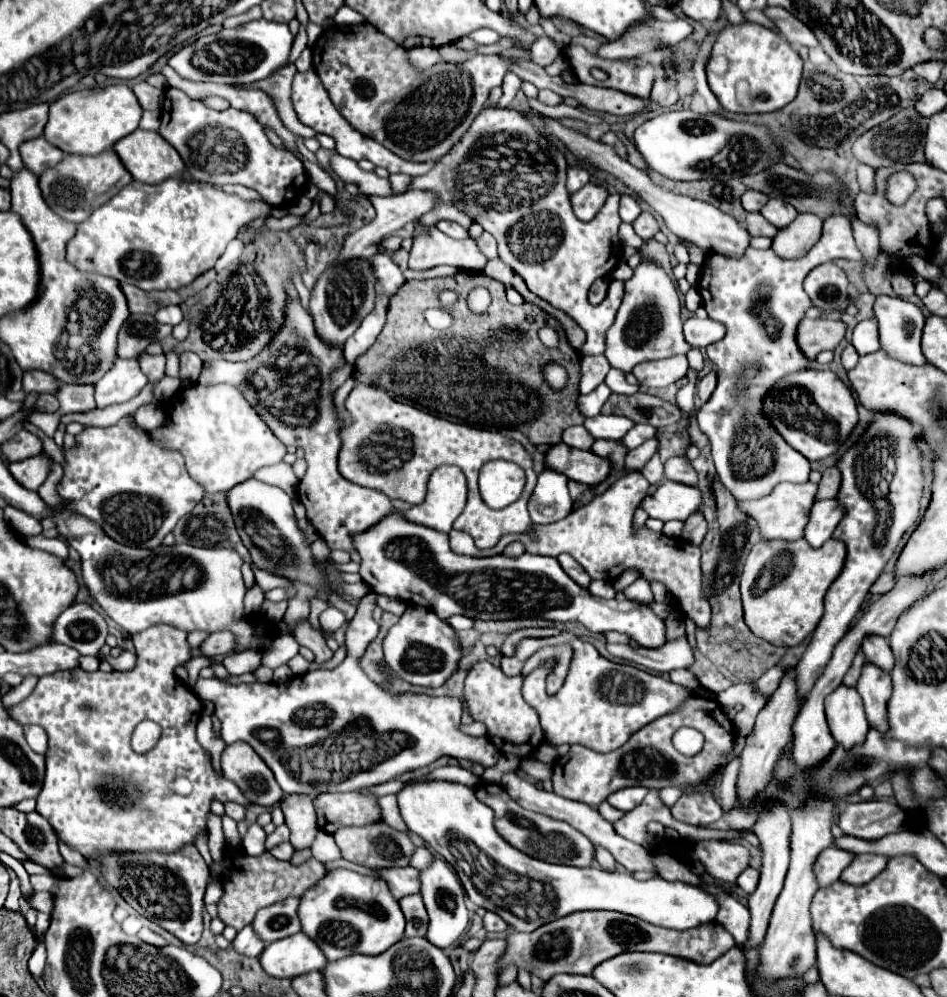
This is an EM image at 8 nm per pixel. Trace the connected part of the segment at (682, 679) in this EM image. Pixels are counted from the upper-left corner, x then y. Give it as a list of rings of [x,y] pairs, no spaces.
[[[673,669],[669,673],[669,677],[671,677],[673,683],[679,683],[683,687],[697,687],[699,685],[697,679],[695,679],[695,675],[689,669]]]

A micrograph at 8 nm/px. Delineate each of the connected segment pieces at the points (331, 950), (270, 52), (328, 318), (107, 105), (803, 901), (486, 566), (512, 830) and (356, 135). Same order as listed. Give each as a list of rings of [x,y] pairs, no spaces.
[[[331,869],[299,899],[299,921],[329,961],[351,953],[379,955],[403,939],[405,917],[383,879],[367,877],[349,869]]]
[[[267,19],[251,21],[235,29],[223,29],[219,35],[201,37],[193,45],[177,51],[169,65],[185,79],[199,83],[251,83],[269,77],[289,61],[293,33],[289,25]]]
[[[351,259],[343,261],[339,265],[333,265],[325,269],[313,291],[311,291],[311,317],[315,323],[315,333],[321,341],[325,341],[331,347],[343,345],[347,337],[355,333],[359,323],[373,311],[375,305],[375,289],[373,289],[373,275],[371,265],[365,259]]]
[[[109,85],[103,89],[67,93],[49,107],[49,121],[43,137],[67,155],[99,155],[111,149],[119,139],[133,133],[141,119],[141,105],[127,85]]]
[[[813,799],[803,809],[795,809],[791,813],[791,863],[789,873],[785,877],[785,887],[775,903],[769,929],[761,947],[761,965],[757,975],[761,979],[779,979],[779,977],[801,977],[815,963],[815,933],[811,927],[809,903],[817,893],[817,881],[813,875],[813,863],[817,855],[827,849],[833,841],[831,823],[835,821],[835,809],[831,807],[831,799]]]
[[[389,515],[367,533],[361,533],[355,539],[357,551],[361,555],[361,577],[363,581],[379,595],[387,595],[391,599],[401,599],[407,605],[421,605],[425,609],[435,611],[441,619],[449,619],[453,615],[467,615],[473,619],[521,619],[521,617],[541,617],[549,621],[581,621],[591,633],[605,631],[621,631],[627,633],[641,647],[661,647],[665,643],[665,625],[659,619],[649,603],[639,601],[615,601],[601,599],[591,595],[585,587],[577,585],[559,565],[555,557],[541,557],[523,553],[519,557],[469,557],[451,551],[449,537],[435,529],[409,523],[399,519],[399,515]]]
[[[483,783],[477,787],[475,793],[477,793],[479,801],[483,801],[485,805],[489,805],[495,811],[495,829],[501,833],[501,837],[507,843],[511,843],[513,847],[517,847],[519,851],[523,851],[531,857],[539,857],[539,859],[549,861],[549,863],[591,867],[593,857],[595,857],[595,847],[583,833],[579,833],[569,823],[519,807],[517,801],[513,801],[501,785]]]
[[[313,69],[307,71],[307,73],[297,73],[297,75],[295,75],[295,79],[293,79],[293,97],[291,97],[291,99],[293,99],[293,107],[295,107],[295,111],[297,111],[299,119],[301,119],[301,123],[309,125],[309,127],[315,129],[317,133],[325,133],[325,135],[333,137],[335,143],[337,143],[337,153],[343,155],[343,157],[349,157],[349,159],[353,159],[353,161],[367,159],[367,161],[371,161],[373,165],[387,169],[389,173],[405,173],[405,175],[411,175],[411,177],[423,175],[423,173],[427,173],[427,171],[433,167],[433,163],[409,163],[409,161],[403,161],[403,159],[395,157],[389,149],[385,149],[383,145],[379,145],[375,139],[371,139],[371,137],[367,137],[367,135],[361,135],[361,133],[359,133],[353,125],[349,125],[349,123],[341,117],[341,113],[335,109],[335,105],[331,103],[327,91],[323,89],[323,85],[321,85],[321,81],[319,81],[319,77],[317,77],[317,73],[315,73]]]

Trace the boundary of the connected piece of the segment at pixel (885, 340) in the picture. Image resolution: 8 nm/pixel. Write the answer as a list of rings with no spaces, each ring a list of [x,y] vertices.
[[[879,295],[875,299],[875,305],[873,305],[873,313],[875,313],[875,319],[879,323],[879,341],[881,341],[881,349],[897,359],[897,361],[903,361],[907,365],[917,365],[917,367],[923,367],[927,363],[923,351],[921,351],[921,329],[925,325],[925,317],[923,317],[923,311],[907,301],[907,299],[901,299],[901,297],[887,297],[887,295]]]

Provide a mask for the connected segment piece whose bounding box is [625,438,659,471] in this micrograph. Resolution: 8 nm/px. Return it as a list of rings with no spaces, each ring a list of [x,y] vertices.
[[[649,439],[636,449],[629,451],[625,457],[625,467],[632,470],[641,470],[657,451],[659,442]]]

